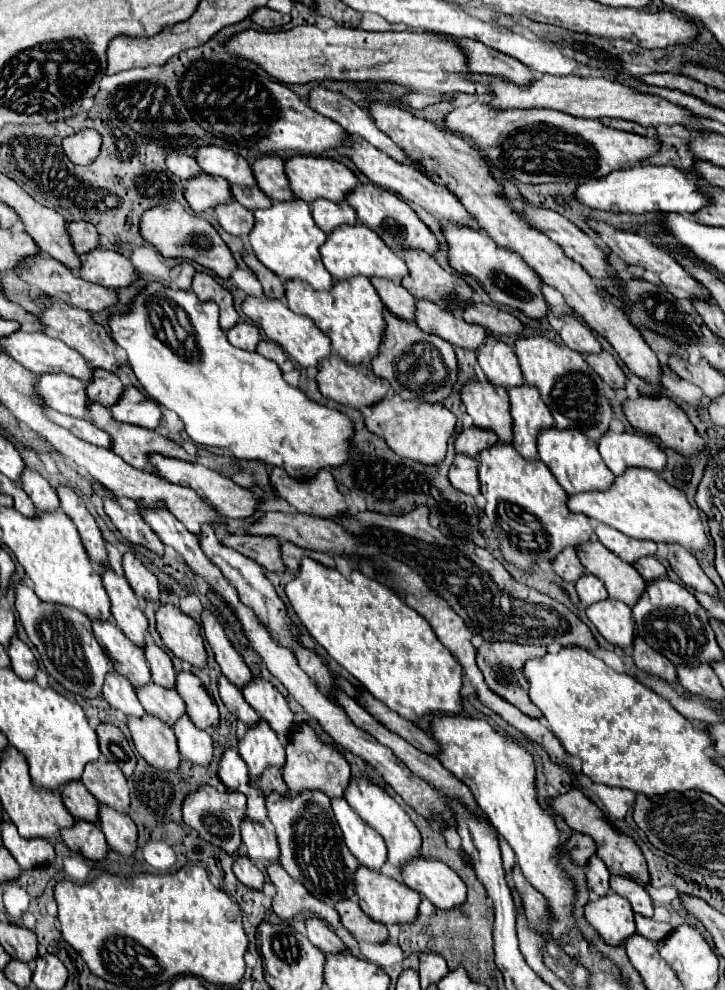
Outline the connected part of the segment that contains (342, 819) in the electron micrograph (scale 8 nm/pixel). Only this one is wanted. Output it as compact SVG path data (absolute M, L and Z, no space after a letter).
M332 798L332 810L344 832L346 846L358 858L358 862L372 870L380 870L380 866L386 862L384 838L362 818L358 818L344 798Z

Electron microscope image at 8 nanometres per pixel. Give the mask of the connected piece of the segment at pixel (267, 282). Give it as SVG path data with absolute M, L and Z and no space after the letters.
M244 252L242 258L248 264L248 268L258 276L258 280L260 280L260 284L264 288L264 294L270 296L270 298L284 300L284 284L282 284L282 280L278 280L278 276L274 276L274 272L270 272L264 264L258 264L258 258L252 252Z

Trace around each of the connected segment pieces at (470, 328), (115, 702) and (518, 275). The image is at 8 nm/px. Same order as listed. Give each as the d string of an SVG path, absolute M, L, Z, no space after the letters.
M416 300L414 322L420 330L436 334L450 342L452 346L460 346L472 352L476 352L476 348L482 346L486 338L486 330L482 326L468 324L466 320L454 316L452 312L438 308L438 304L430 300Z
M112 672L110 676L106 676L104 686L102 686L102 694L112 708L116 708L124 714L134 714L134 716L144 714L144 708L136 696L136 690L126 680L126 676L122 676L120 672Z
M440 220L440 228L448 246L448 264L456 272L472 276L494 304L522 310L530 318L542 318L548 314L548 304L540 292L538 274L534 274L534 270L530 270L530 266L516 252L496 246L486 232L474 230L470 226Z

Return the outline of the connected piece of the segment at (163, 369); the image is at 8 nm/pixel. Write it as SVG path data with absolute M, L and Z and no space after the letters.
M154 282L150 284L142 294L138 294L138 298L134 300L134 306L128 314L120 314L120 316L114 316L110 320L110 328L112 328L112 338L114 342L126 352L128 356L128 364L132 366L136 378L140 380L140 384L144 386L144 390L148 392L148 396L162 404L164 408L176 412L180 416L180 420L184 422L186 426L186 434L190 436L192 442L196 444L204 444L204 446L212 446L212 448L228 448L232 452L234 458L238 460L258 460L258 462L264 462L264 464L270 464L270 466L280 466L284 468L292 478L298 478L298 480L310 480L314 478L320 470L332 470L336 466L342 466L346 464L346 460L350 460L350 440L352 440L352 434L354 434L354 422L338 412L338 410L332 410L332 408L326 408L314 400L310 400L302 390L294 388L294 386L288 386L282 378L282 372L280 368L272 362L272 360L266 360L264 356L256 354L256 352L242 352L240 348L234 348L220 324L218 324L218 306L214 302L200 302L192 290L184 292L184 290L172 290L172 288L164 288L162 284Z

